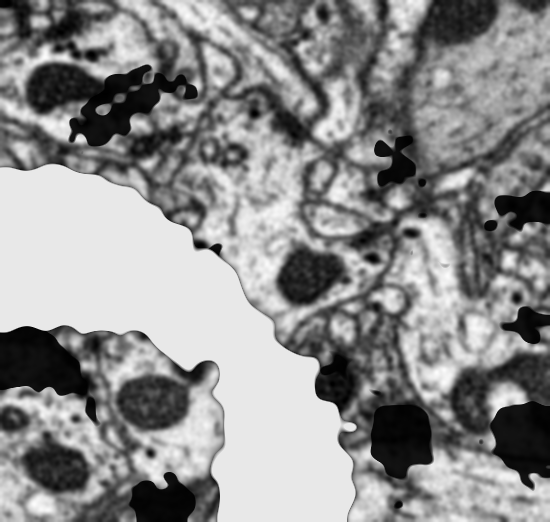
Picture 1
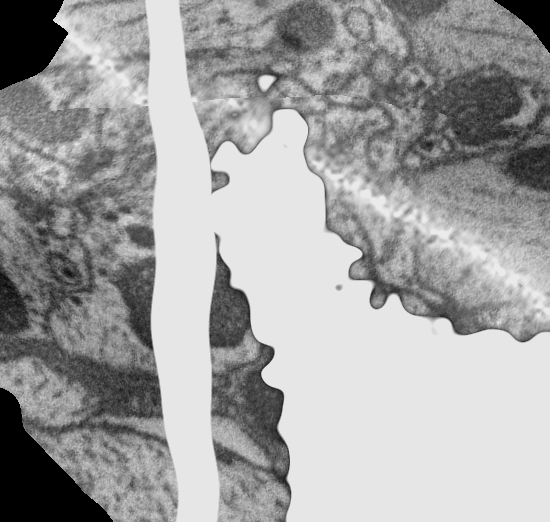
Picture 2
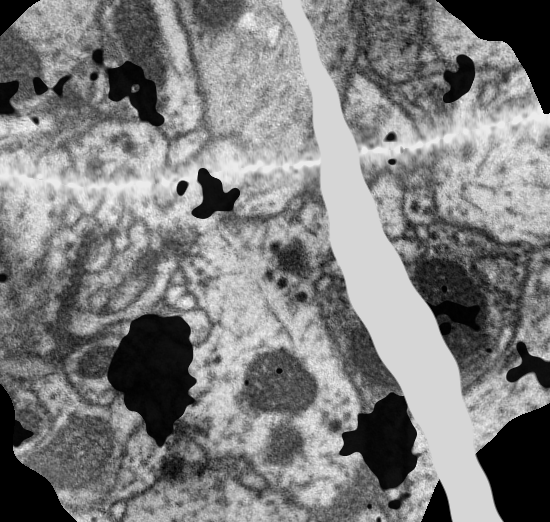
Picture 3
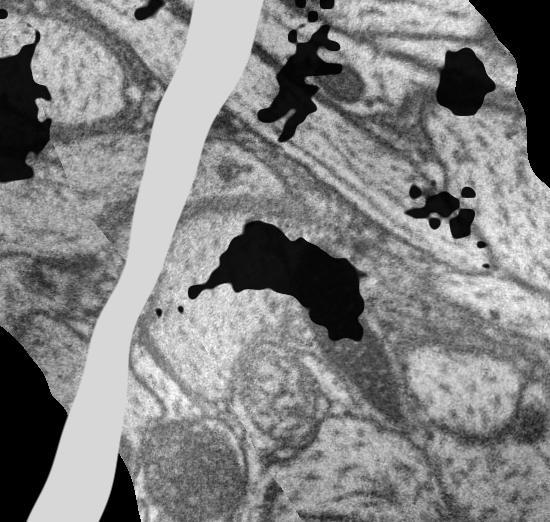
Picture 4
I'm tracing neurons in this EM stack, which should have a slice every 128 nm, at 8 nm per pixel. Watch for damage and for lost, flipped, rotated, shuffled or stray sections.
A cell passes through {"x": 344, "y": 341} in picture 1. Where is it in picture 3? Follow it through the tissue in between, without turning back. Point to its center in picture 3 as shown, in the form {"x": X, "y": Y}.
{"x": 406, "y": 250}

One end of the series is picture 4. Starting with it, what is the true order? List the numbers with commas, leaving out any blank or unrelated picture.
4, 2, 3, 1

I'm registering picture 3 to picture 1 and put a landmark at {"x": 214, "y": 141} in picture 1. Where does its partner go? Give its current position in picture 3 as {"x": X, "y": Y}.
{"x": 136, "y": 215}

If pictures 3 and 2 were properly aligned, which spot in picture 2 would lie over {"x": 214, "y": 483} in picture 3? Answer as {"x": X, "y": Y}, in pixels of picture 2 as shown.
{"x": 39, "y": 263}

